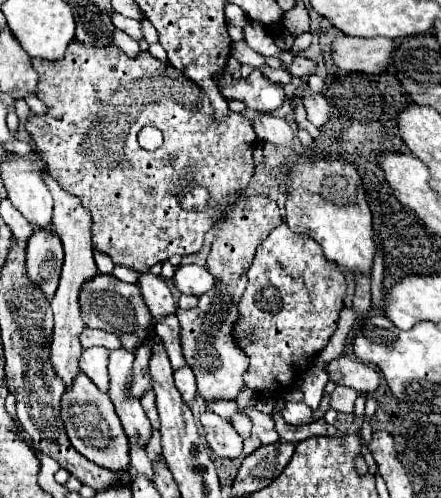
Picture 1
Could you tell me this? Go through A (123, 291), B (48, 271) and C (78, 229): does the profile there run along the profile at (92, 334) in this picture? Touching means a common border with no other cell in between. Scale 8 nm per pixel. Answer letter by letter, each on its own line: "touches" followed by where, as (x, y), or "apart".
A: touches (106, 331)
B: apart
C: touches (79, 339)

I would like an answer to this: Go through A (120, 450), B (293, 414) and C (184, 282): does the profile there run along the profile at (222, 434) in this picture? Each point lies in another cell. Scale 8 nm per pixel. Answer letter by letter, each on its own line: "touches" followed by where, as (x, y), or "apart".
A: apart
B: apart
C: apart

